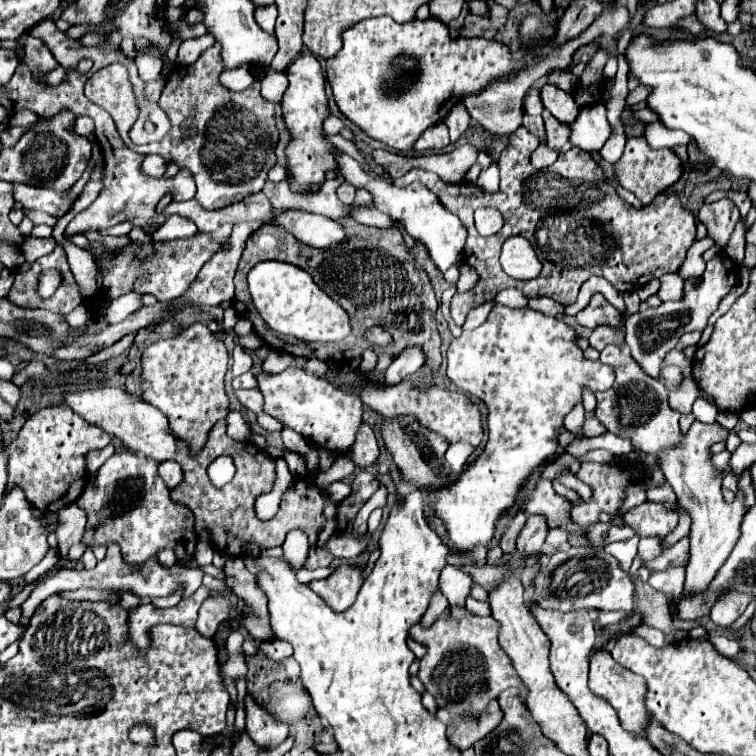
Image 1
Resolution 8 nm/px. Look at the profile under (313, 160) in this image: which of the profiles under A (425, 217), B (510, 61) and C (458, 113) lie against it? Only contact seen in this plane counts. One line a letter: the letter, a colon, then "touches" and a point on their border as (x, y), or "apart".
A: touches (335, 159)
B: touches (324, 71)
C: apart

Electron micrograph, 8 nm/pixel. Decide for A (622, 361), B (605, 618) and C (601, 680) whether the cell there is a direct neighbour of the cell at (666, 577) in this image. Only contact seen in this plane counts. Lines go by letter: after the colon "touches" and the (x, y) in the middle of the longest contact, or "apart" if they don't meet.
A: touches (685, 577)
B: apart
C: apart

